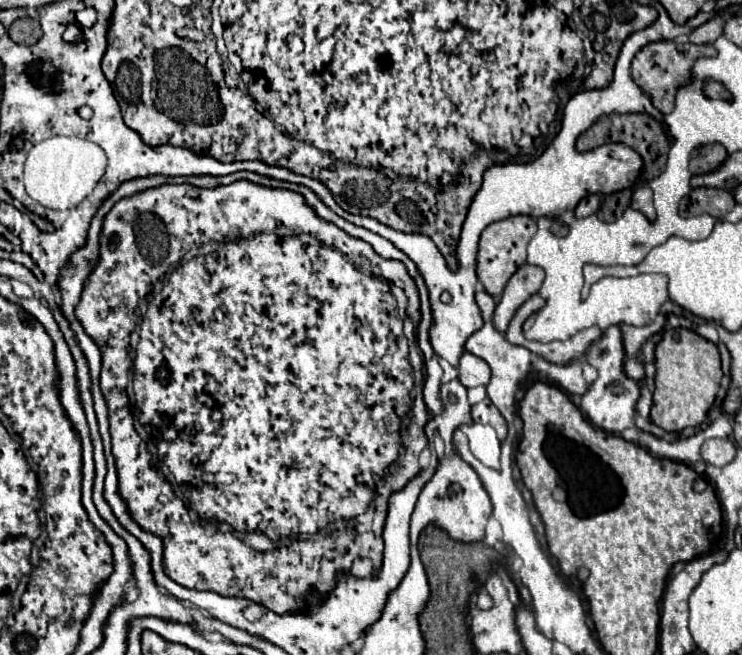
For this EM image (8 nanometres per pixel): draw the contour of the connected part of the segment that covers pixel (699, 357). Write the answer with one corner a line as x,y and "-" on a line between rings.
667,329
655,347
655,391
651,421
665,431
681,431
703,423
723,377
715,343
687,329

